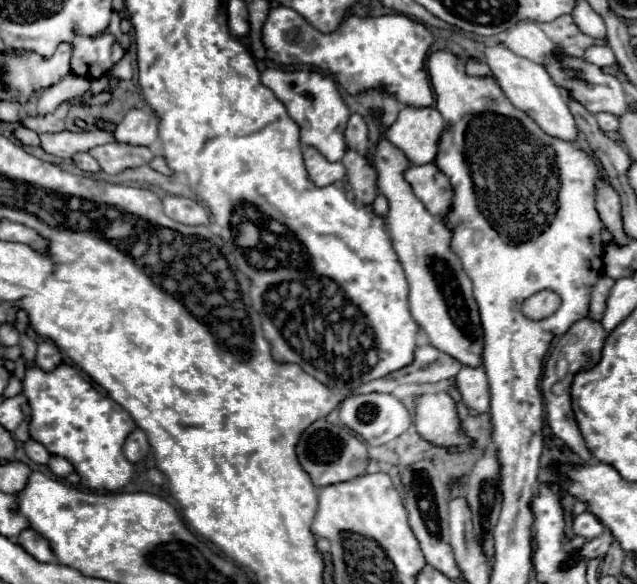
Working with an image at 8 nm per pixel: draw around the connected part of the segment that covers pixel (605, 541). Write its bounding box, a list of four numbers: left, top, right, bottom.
[578,529,614,559]

